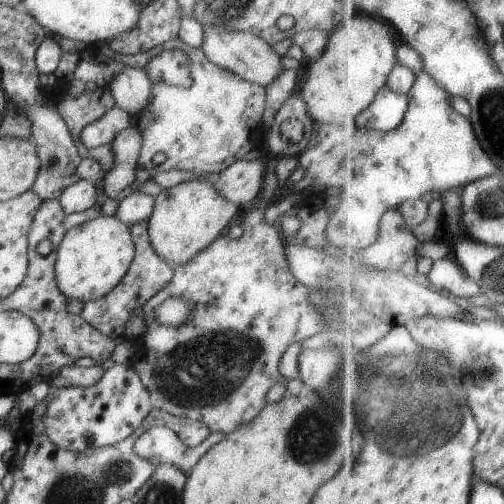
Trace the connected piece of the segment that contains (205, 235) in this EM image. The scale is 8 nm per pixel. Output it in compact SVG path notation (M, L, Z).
M206 180L183 182L172 188L162 189L155 196L154 210L148 219L148 234L152 250L166 260L166 264L180 266L196 258L226 232L240 212L240 206L224 198L214 185Z

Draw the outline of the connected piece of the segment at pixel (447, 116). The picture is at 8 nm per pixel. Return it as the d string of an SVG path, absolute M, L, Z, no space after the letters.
M410 44L400 47L399 64L409 66L419 78L414 85L410 110L404 122L394 130L384 132L370 130L360 125L333 125L319 123L314 134L314 141L301 153L299 166L305 172L305 182L318 184L323 191L339 194L339 209L332 216L327 226L326 234L330 244L346 250L366 250L380 240L380 220L392 208L399 207L410 199L422 199L428 192L446 194L454 187L468 186L480 179L492 176L502 169L496 164L492 155L484 148L475 123L471 118L464 116L452 104L452 95L440 86L440 82L428 72L424 78L420 72L426 72L427 66L423 54Z

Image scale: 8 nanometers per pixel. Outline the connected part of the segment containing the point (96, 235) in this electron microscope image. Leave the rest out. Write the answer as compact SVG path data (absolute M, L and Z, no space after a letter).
M98 215L92 220L69 228L57 250L55 275L60 292L68 300L83 303L102 298L124 278L136 254L127 224L115 216Z

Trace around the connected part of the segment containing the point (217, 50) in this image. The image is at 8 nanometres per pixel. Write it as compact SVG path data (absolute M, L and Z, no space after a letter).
M206 26L203 29L204 42L202 42L201 49L212 64L216 64L224 70L230 70L232 74L240 76L242 80L265 87L282 74L282 70L284 70L284 66L280 64L282 57L274 51L271 44L256 34L234 32L234 30L214 30L212 26Z

